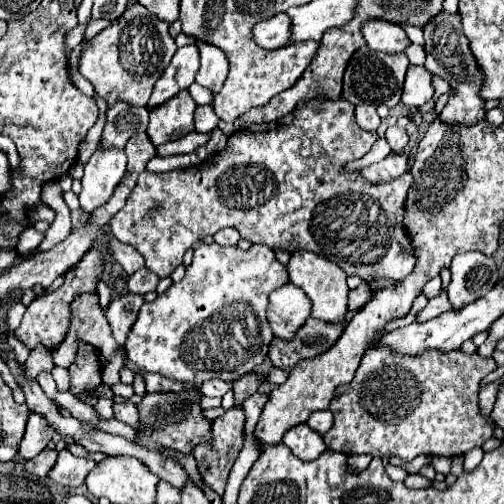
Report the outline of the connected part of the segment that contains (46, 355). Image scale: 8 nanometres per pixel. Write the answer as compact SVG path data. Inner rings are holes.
M38 345L36 349L30 351L30 355L28 355L28 359L26 359L24 365L26 365L26 379L34 379L36 381L36 377L42 371L52 371L54 369L52 353L46 347Z

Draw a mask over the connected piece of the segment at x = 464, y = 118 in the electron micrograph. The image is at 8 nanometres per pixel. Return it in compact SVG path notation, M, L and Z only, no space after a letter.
M440 11L436 17L432 17L424 25L422 31L424 31L424 51L426 51L424 67L432 75L440 75L442 79L446 79L452 87L452 97L446 103L444 111L440 113L440 119L444 119L448 123L466 123L466 125L482 121L486 117L484 99L480 97L480 87L484 83L484 75L470 51L470 41L462 31L460 15Z

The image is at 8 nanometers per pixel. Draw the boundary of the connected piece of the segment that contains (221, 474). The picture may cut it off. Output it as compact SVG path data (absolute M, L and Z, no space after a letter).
M230 409L222 417L214 419L212 435L212 443L196 447L194 459L204 483L208 483L218 495L224 495L228 473L244 445L244 411Z

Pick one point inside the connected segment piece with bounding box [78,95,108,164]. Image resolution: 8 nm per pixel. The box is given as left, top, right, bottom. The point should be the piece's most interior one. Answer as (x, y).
(87, 147)

